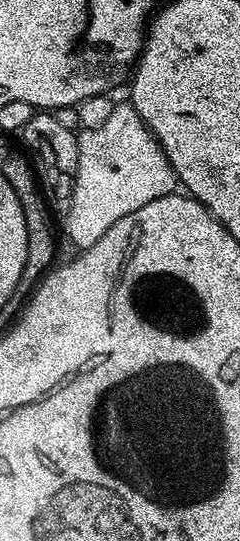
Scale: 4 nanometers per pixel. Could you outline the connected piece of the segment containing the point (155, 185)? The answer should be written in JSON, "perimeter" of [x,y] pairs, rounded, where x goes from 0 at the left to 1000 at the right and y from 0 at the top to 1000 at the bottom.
{"perimeter":[[[542,190],[488,196],[400,238],[354,238],[325,248],[304,375],[258,403],[263,416],[254,409],[258,429],[279,429],[329,464],[388,457],[488,405],[521,405],[571,383],[604,383],[604,375],[638,375],[638,368],[738,349],[738,329],[688,279]]]}

